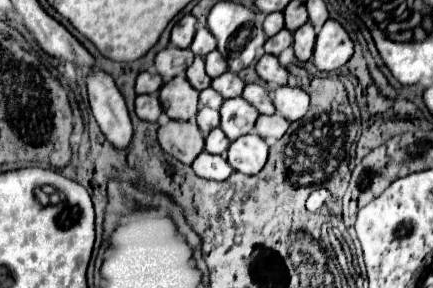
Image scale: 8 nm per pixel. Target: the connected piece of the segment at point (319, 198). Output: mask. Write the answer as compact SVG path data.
M326 187L314 189L314 193L310 193L310 197L308 197L306 201L306 209L310 212L318 211L318 209L324 205L328 197L330 197L330 191L328 191Z

